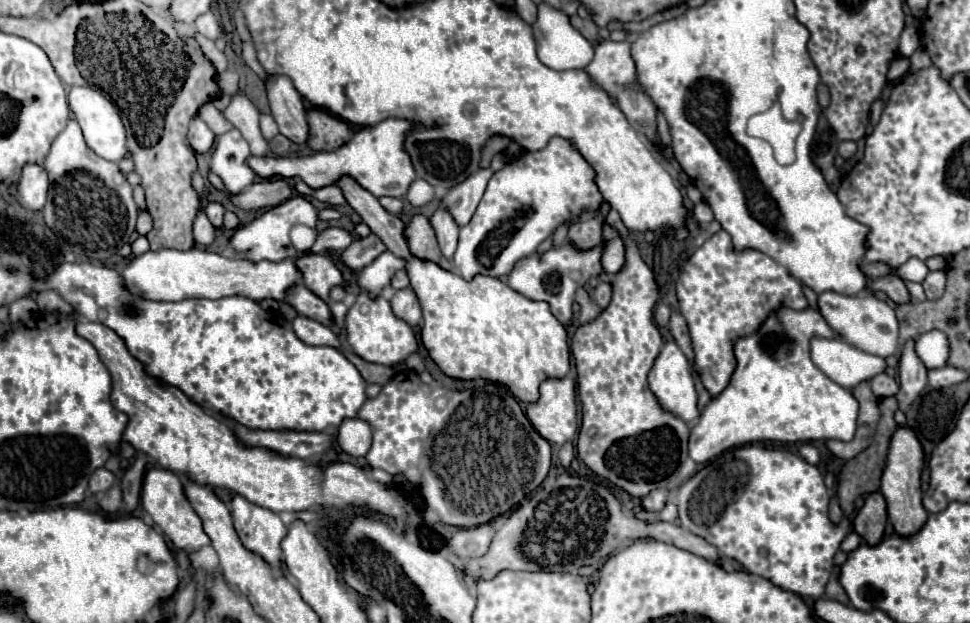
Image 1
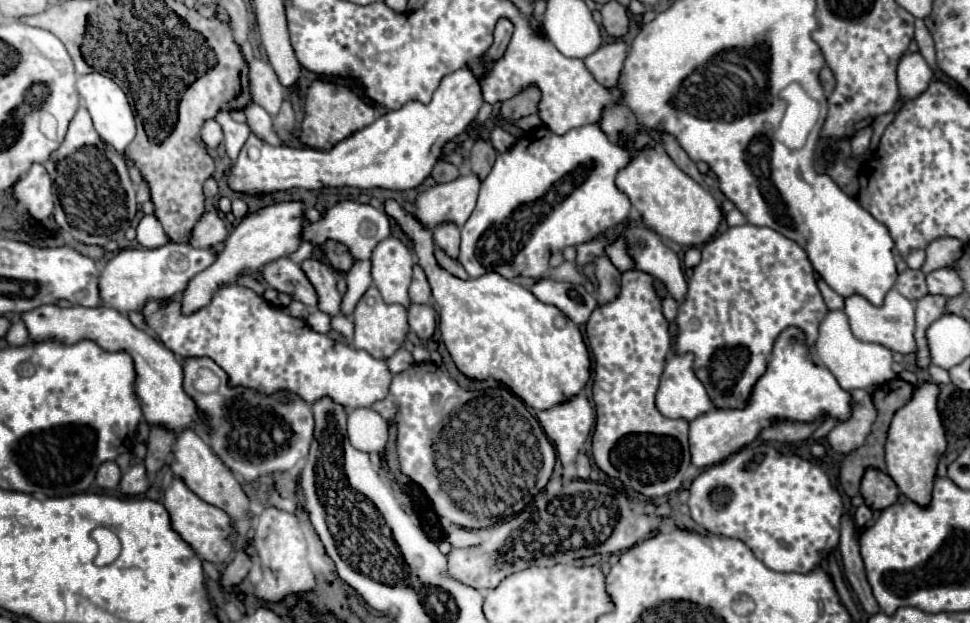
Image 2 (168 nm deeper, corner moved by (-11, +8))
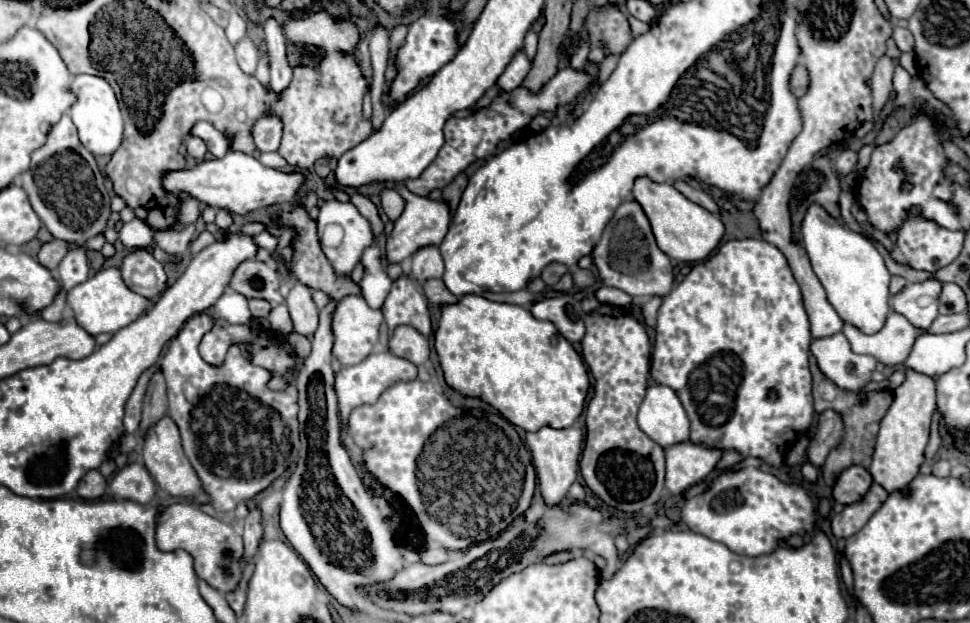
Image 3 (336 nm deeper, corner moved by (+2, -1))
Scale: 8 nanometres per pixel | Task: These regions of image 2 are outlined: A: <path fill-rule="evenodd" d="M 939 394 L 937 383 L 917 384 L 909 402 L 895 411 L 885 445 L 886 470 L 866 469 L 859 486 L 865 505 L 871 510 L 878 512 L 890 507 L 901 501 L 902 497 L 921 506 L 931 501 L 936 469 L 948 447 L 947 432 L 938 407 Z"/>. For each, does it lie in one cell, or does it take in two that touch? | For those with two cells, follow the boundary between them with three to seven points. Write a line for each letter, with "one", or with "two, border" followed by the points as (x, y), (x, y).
A: two, border (886, 470), (886, 474), (896, 485), (901, 497)

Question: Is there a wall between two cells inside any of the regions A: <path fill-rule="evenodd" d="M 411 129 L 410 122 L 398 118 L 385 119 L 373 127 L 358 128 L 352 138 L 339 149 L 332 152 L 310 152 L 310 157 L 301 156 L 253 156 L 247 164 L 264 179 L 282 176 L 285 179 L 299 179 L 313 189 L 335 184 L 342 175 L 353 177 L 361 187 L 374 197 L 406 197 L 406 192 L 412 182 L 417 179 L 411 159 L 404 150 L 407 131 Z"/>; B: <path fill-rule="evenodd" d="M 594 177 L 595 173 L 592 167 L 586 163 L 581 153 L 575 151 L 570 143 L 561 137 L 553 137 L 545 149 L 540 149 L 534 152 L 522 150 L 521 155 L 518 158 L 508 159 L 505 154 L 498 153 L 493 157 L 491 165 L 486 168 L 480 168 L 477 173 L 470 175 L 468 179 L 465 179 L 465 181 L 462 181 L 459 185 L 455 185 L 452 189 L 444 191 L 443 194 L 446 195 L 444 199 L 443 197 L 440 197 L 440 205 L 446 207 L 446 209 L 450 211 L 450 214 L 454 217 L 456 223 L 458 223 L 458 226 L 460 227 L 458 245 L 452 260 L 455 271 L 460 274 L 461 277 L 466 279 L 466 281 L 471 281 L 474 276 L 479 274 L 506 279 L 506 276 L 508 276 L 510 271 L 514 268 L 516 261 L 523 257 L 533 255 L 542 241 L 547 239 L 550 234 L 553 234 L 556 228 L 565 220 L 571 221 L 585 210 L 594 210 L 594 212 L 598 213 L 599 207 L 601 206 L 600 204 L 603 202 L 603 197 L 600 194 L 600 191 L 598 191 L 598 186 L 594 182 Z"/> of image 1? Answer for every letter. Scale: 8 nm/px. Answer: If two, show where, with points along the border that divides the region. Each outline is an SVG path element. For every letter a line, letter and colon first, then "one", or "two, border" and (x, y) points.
A: one
B: two, border (508, 159), (489, 179), (475, 211), (469, 221), (460, 228)

